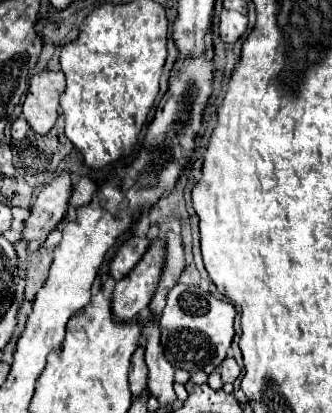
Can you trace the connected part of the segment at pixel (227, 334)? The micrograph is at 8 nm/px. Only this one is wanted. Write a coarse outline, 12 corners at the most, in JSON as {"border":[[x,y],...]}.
{"border":[[177,283],[159,317],[175,369],[211,373],[237,309]]}

